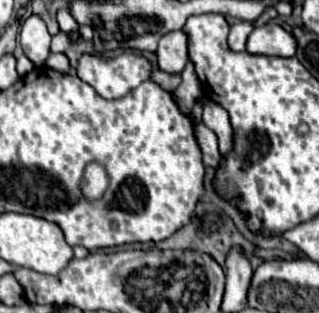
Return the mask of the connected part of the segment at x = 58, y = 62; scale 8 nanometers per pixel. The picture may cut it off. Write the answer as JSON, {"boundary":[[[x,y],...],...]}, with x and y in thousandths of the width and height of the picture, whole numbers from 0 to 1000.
{"boundary":[[[160,173],[160,192],[141,198],[154,217],[179,224],[179,230],[216,230],[223,224],[223,204],[216,204],[216,185],[204,173]]]}

